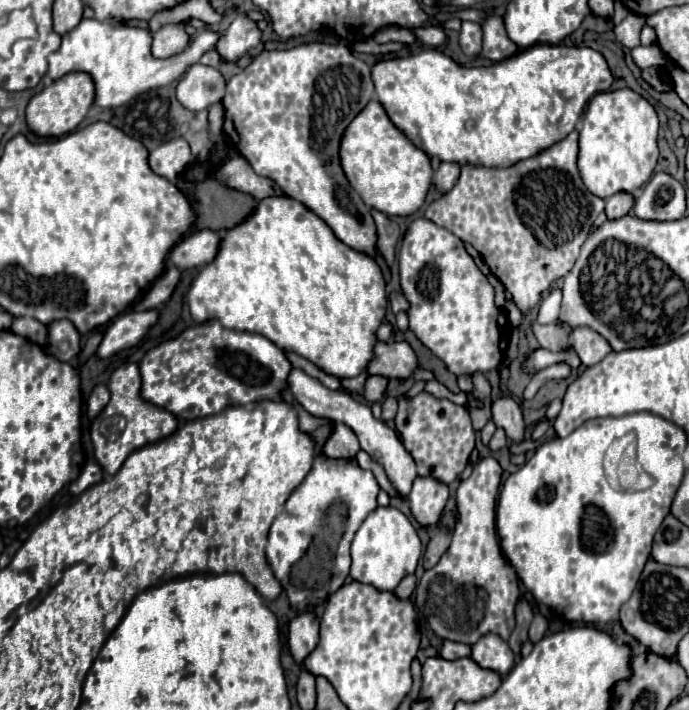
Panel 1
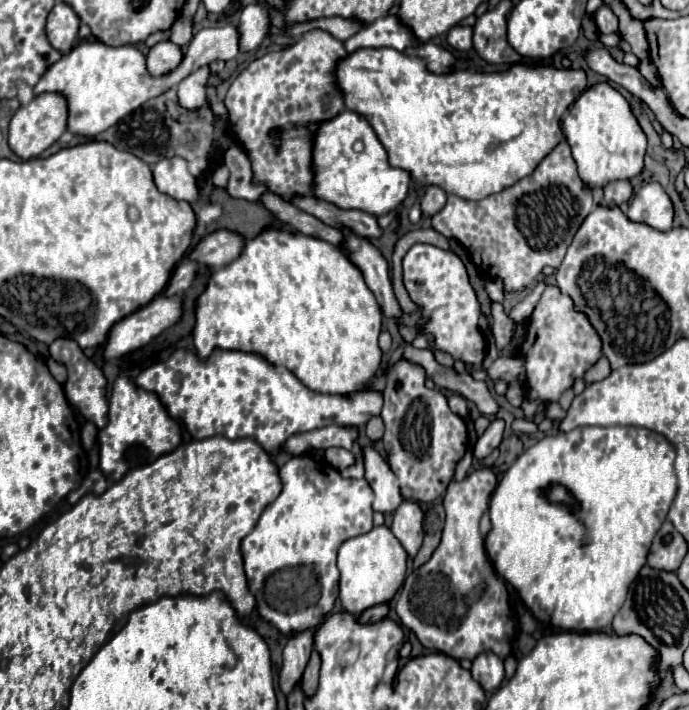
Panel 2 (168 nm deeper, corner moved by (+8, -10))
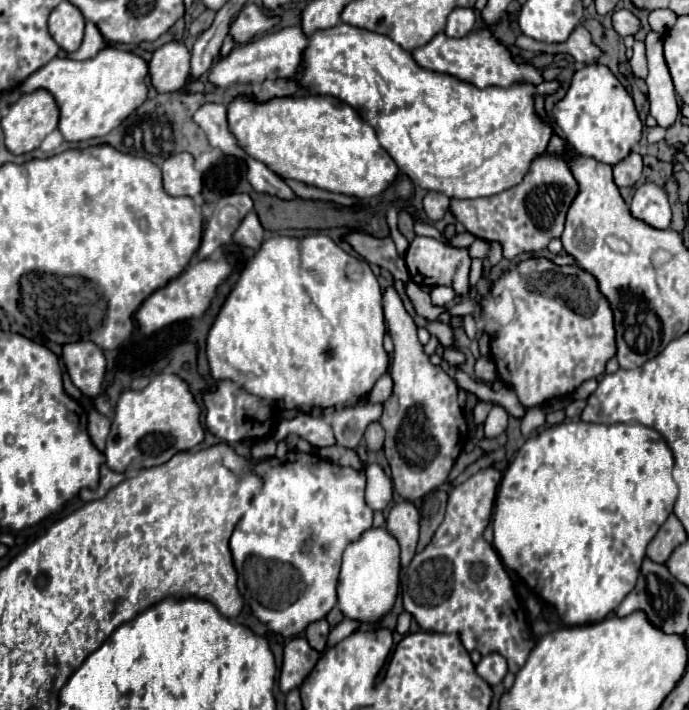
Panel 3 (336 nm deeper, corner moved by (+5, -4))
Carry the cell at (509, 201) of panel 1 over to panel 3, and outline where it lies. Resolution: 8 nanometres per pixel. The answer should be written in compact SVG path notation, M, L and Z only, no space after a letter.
M535 157L523 181L503 193L483 197L483 199L453 199L451 211L465 225L465 229L487 241L503 243L503 257L513 259L519 253L541 251L555 237L561 237L563 223L571 201L577 195L577 183L567 167L567 163L559 157Z

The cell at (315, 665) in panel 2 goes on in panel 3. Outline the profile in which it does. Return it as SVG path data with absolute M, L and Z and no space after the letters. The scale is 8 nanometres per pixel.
M327 619L315 621L313 625L309 625L309 627L305 629L305 637L307 637L309 645L311 645L313 649L319 649L319 651L325 647L327 635L329 635L329 623L327 623Z

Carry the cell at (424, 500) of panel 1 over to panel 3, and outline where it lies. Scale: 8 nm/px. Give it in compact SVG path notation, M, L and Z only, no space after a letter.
M411 501L395 503L385 521L385 531L391 533L401 547L401 565L407 567L415 555L419 537L419 513Z

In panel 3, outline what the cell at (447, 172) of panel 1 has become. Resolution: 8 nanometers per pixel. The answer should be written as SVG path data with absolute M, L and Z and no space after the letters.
M429 191L423 199L423 211L427 215L429 221L439 221L443 219L445 211L449 209L449 197L441 195L441 193L435 193L435 191Z

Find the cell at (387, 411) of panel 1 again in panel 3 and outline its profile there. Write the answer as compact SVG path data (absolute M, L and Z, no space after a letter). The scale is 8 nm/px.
M377 421L375 423L369 423L367 429L365 429L365 445L367 445L367 451L379 451L383 447L383 437L385 437L383 427Z

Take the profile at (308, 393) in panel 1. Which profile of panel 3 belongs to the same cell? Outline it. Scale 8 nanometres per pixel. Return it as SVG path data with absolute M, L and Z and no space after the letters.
M369 465L367 471L367 489L365 489L365 503L373 511L383 511L393 499L393 485L391 479L385 475L385 471L379 465Z

